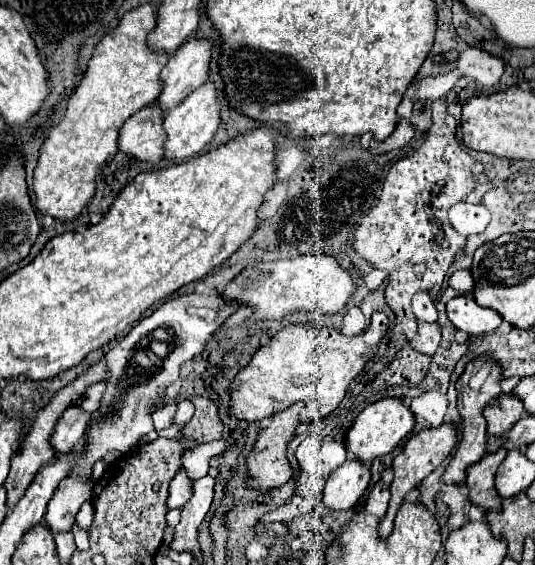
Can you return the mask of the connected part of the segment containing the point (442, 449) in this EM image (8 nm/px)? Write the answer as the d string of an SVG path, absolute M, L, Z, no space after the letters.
M443 424L441 428L425 428L425 430L421 430L419 434L411 436L411 438L407 440L407 444L403 446L403 450L393 458L393 462L391 462L391 468L393 468L391 500L389 500L389 508L387 508L383 520L381 520L379 528L377 528L377 534L379 534L381 538L391 534L391 530L393 530L393 518L395 518L395 514L397 514L397 510L399 510L399 506L401 506L405 494L407 494L409 490L413 490L425 476L429 476L429 474L451 454L455 442L457 442L457 432L455 432L455 426L451 426L451 424Z

